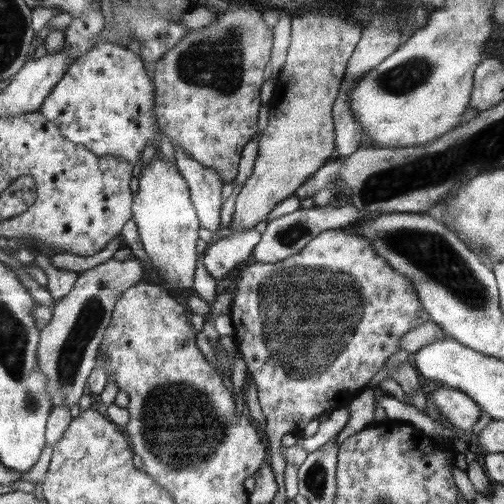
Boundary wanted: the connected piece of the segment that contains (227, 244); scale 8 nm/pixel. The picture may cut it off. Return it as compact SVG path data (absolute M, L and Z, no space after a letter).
M240 229L233 233L232 237L217 236L208 244L202 254L202 261L206 270L218 284L221 291L227 284L226 273L232 270L233 266L241 266L251 260L254 247L260 242L262 234L258 230Z

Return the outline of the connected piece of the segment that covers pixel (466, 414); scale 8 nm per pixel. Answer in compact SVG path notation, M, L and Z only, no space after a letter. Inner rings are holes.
M440 387L430 392L428 398L452 428L471 430L483 412L470 396L450 387Z

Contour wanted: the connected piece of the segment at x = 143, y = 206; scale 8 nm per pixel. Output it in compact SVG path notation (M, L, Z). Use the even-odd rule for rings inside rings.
M161 152L149 154L144 162L136 196L133 197L132 218L138 227L140 240L148 258L160 276L182 290L193 288L198 242L199 218L191 201L189 186L177 166L165 163Z

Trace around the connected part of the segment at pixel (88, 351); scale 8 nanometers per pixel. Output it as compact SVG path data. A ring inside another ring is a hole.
M132 257L123 261L108 259L79 273L72 290L56 301L50 322L41 330L37 353L40 369L49 379L46 391L52 398L53 408L70 408L79 403L87 379L98 366L98 350L111 321L115 304L126 289L138 283L143 272L140 262Z

